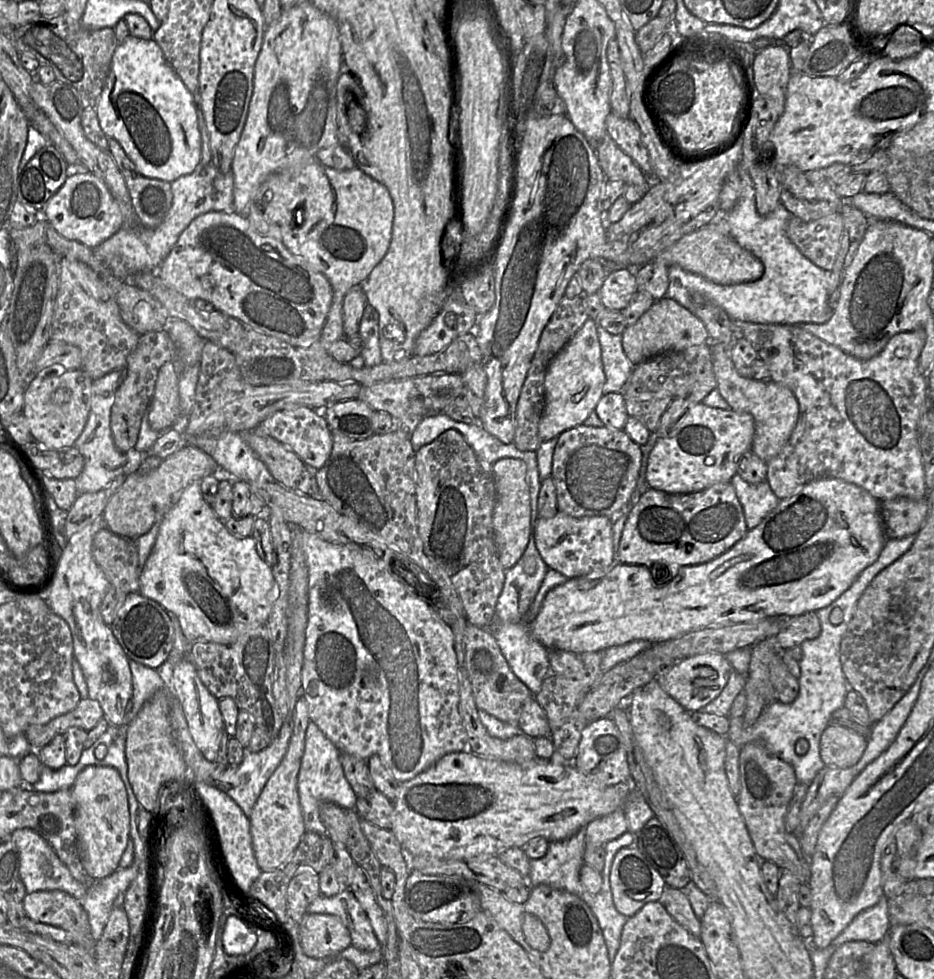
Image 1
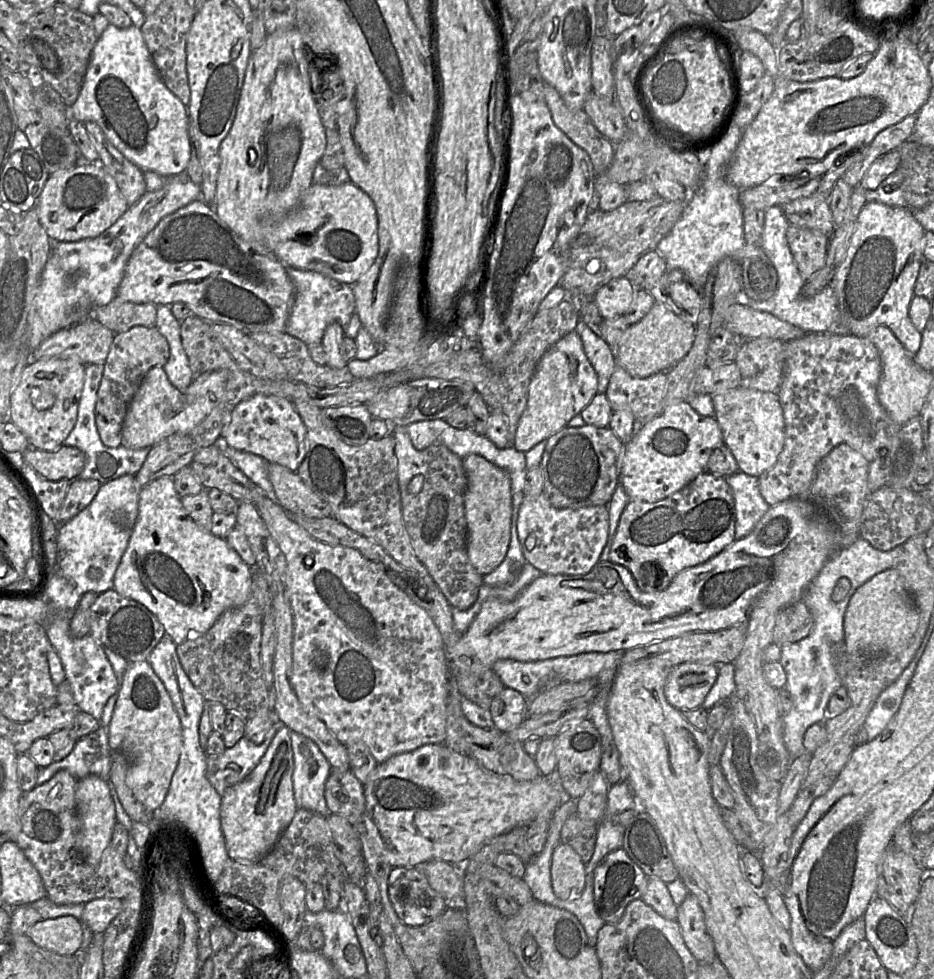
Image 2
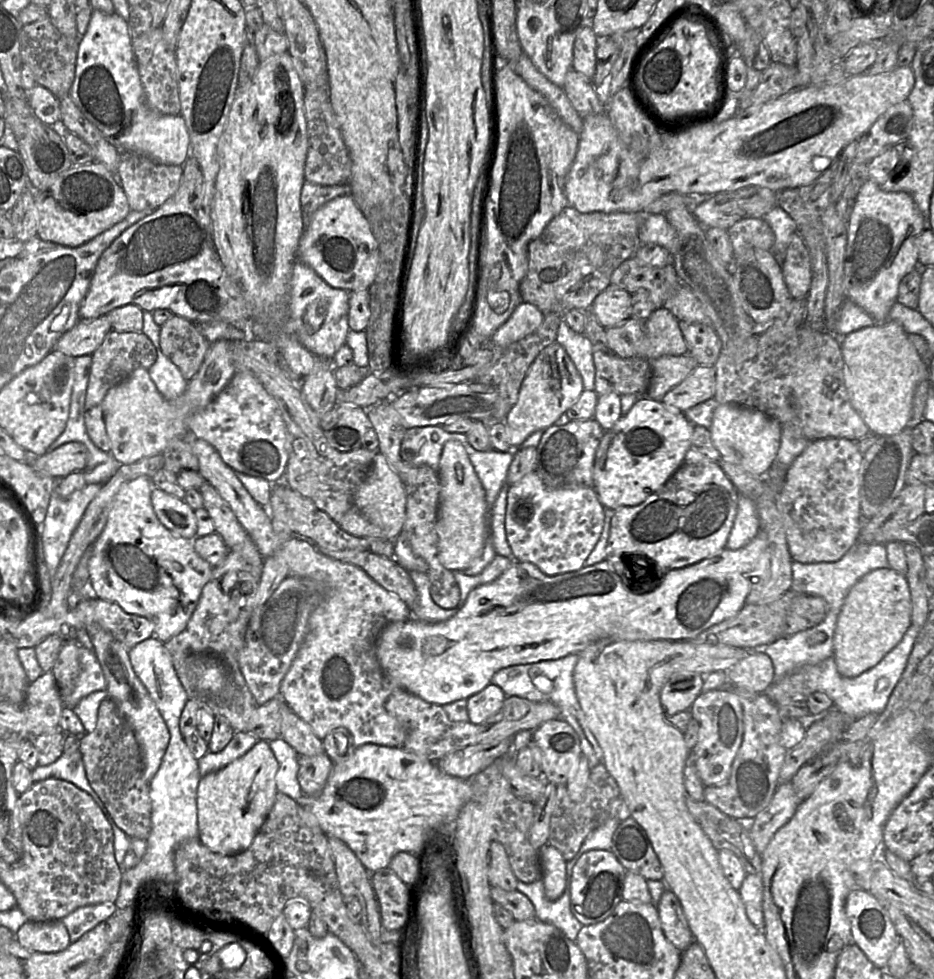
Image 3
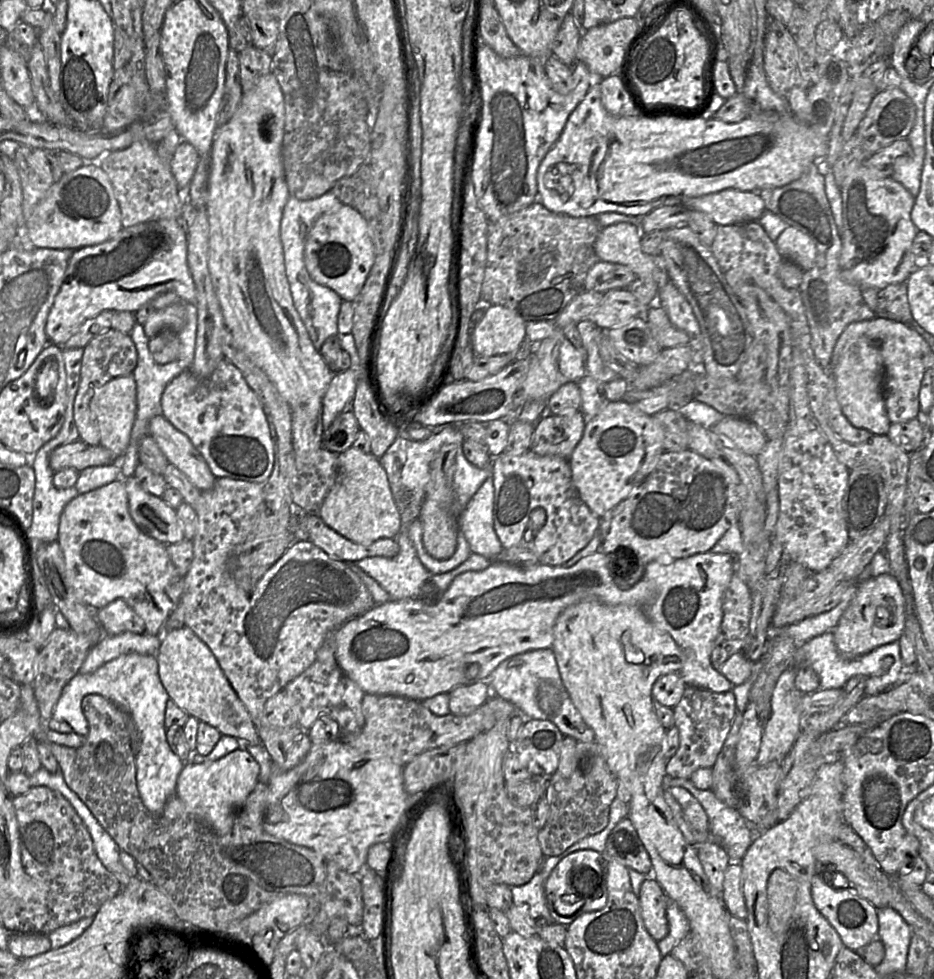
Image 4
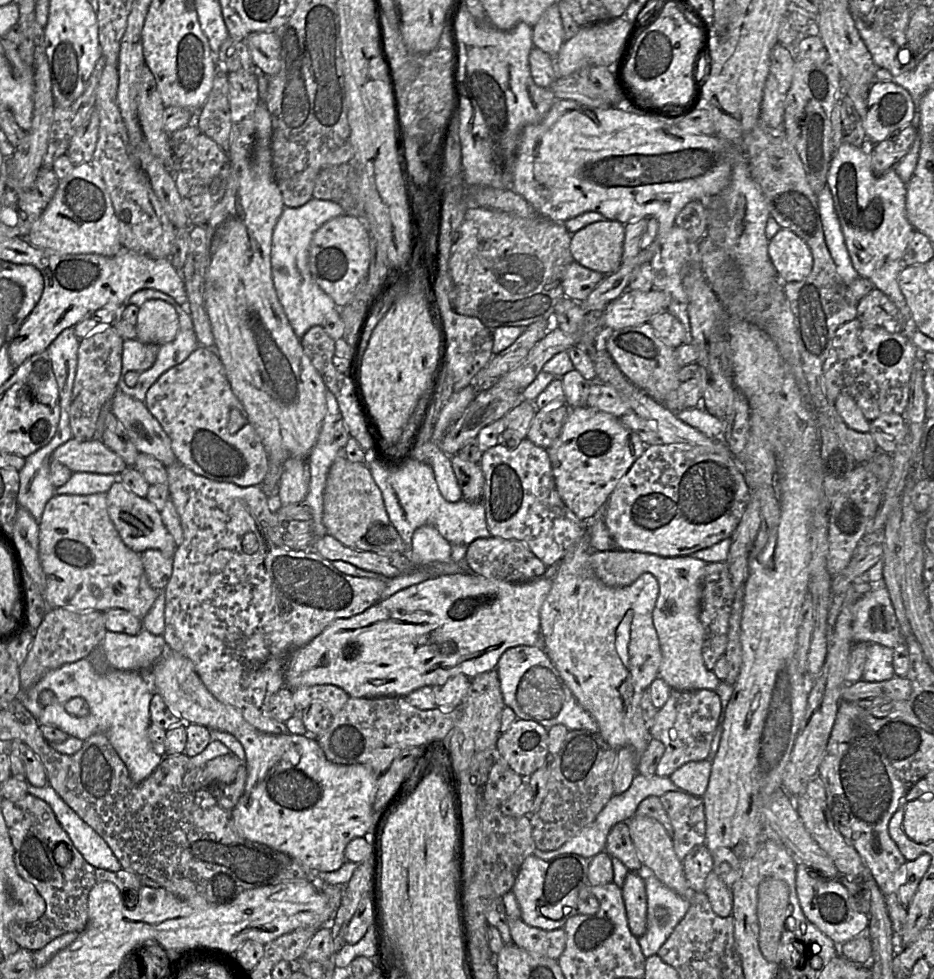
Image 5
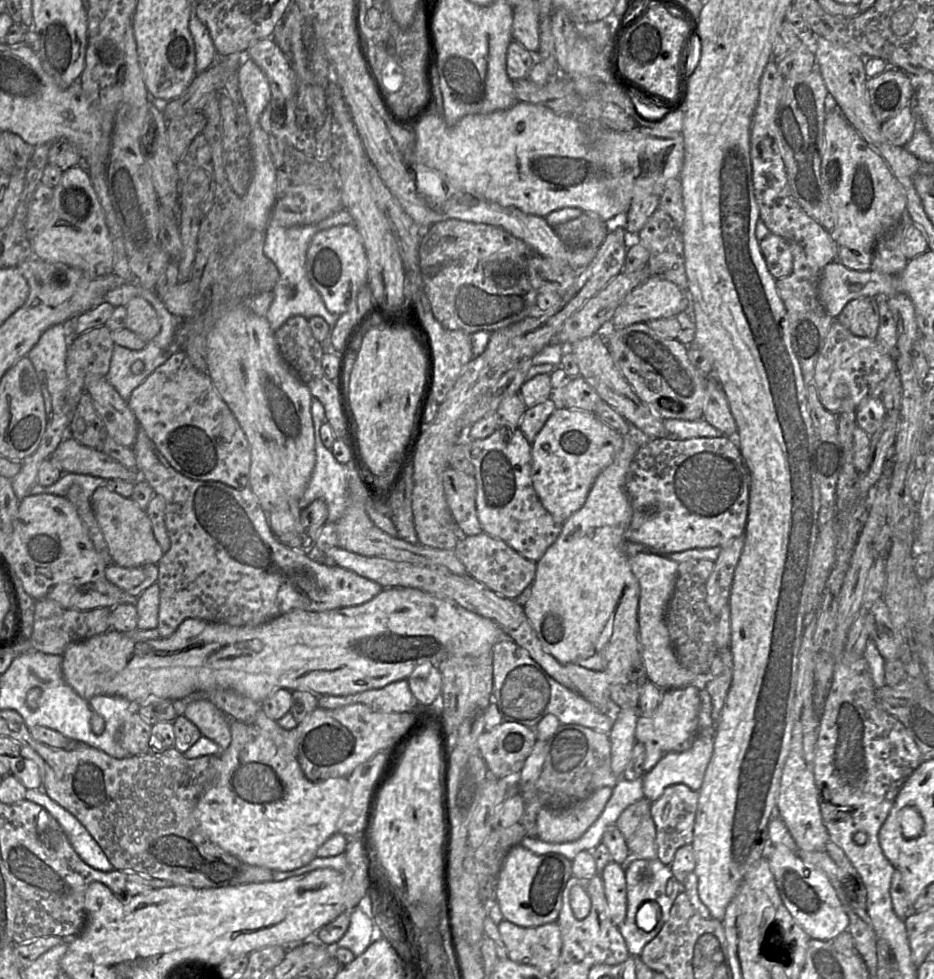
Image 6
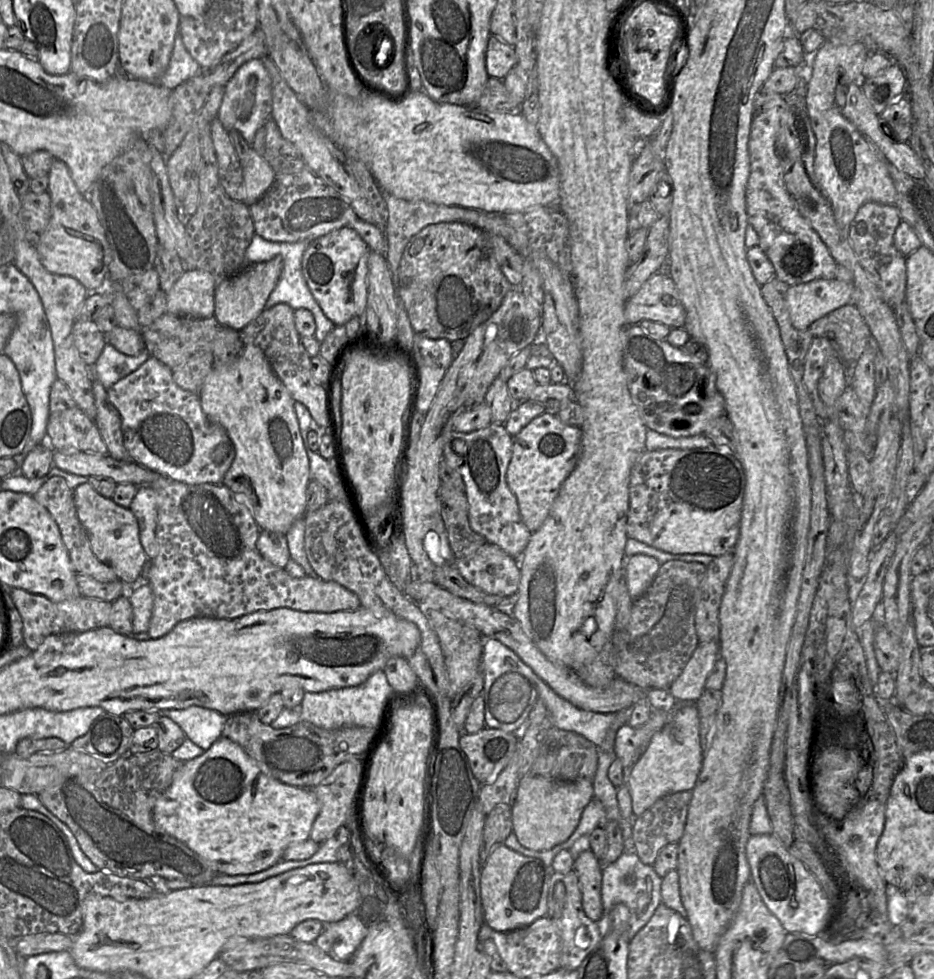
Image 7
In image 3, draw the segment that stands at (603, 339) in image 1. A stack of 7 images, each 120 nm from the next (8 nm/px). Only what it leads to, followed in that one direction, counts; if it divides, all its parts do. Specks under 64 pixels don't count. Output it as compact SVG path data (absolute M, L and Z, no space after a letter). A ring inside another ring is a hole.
M564 321L559 325L556 342L564 347L583 381L584 390L595 390L593 344L585 334L574 332Z

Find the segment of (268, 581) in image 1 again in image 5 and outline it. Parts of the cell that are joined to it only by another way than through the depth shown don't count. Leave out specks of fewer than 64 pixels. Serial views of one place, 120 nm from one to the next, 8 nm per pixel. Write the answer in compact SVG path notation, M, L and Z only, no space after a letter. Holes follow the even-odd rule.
M106 493L90 495L56 494L46 504L39 523L39 557L46 575L43 597L49 608L101 611L122 608L142 620L152 608L158 590L151 587L141 553L131 550L121 539L107 508Z

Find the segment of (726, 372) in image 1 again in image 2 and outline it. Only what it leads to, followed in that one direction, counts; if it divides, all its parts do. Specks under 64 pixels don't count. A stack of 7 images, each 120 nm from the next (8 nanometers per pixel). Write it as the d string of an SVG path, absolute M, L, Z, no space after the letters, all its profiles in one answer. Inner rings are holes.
M738 386L713 395L714 417L722 432L724 445L733 454L739 471L759 477L774 466L785 442L785 421L779 395Z

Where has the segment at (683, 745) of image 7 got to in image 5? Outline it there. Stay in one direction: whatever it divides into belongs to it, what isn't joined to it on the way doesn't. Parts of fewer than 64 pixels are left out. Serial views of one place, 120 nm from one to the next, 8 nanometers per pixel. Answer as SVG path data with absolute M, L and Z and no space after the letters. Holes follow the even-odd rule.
M707 759L688 762L673 772L669 779L685 792L702 797L709 783L711 765Z

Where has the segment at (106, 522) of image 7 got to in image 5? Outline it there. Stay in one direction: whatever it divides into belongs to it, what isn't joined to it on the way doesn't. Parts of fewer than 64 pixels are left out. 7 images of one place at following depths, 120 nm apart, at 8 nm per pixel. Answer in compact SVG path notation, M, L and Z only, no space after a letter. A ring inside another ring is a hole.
M121 481L111 486L106 492L106 497L109 516L127 547L138 553L157 549L166 556L174 554L178 545L165 527L160 510L146 497L136 495Z

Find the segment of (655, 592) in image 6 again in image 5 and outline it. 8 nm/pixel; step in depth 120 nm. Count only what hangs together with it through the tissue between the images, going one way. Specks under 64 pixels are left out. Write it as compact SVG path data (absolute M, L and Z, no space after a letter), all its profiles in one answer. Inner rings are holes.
M616 549L592 553L589 564L597 579L614 588L629 586L642 574L652 574L659 584L659 595L653 610L653 623L662 654L658 677L673 691L716 690L722 681L706 668L702 656L705 630L700 621L700 590L706 562L691 556L661 557Z

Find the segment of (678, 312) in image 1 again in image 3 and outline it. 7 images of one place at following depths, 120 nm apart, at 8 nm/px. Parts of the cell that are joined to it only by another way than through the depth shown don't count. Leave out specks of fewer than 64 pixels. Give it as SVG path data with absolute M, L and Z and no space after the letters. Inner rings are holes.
M664 307L658 308L644 320L647 352L643 358L651 361L665 355L679 356L688 352L688 346L679 327L679 320Z

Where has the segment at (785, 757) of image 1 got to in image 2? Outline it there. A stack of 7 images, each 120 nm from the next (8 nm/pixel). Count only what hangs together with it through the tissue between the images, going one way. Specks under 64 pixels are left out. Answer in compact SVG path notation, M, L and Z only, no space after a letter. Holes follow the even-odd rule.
M859 538L851 546L839 549L836 554L831 556L805 590L802 600L813 615L814 627L804 639L780 646L779 662L784 667L787 676L783 689L788 691L793 699L792 709L783 716L783 738L791 761L807 752L803 745L806 730L814 724L821 724L826 719L829 699L842 686L834 665L832 646L844 639L844 617L851 597L873 576L894 568L902 551L902 546L882 551ZM842 578L850 581L850 589L841 601L835 602L832 595Z

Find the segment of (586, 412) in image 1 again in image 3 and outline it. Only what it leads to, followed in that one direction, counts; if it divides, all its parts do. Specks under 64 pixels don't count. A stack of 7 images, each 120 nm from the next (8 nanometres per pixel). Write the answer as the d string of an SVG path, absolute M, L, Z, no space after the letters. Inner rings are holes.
M559 343L545 347L529 367L521 384L517 402L505 418L510 446L516 449L534 432L544 431L572 407L584 391L577 368Z

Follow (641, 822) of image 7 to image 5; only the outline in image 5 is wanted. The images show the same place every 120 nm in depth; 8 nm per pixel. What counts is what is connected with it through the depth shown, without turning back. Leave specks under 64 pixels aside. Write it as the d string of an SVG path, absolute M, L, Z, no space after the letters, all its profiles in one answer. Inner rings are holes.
M669 791L660 796L673 827L674 850L682 861L698 845L704 844L706 825L701 797L683 791Z

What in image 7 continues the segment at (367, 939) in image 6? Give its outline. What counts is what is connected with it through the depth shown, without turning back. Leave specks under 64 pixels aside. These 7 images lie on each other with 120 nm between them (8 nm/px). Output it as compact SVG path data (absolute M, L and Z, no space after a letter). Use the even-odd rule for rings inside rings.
M352 913L340 921L325 924L329 931L332 947L331 957L340 961L349 961L355 955L368 933L368 927Z

